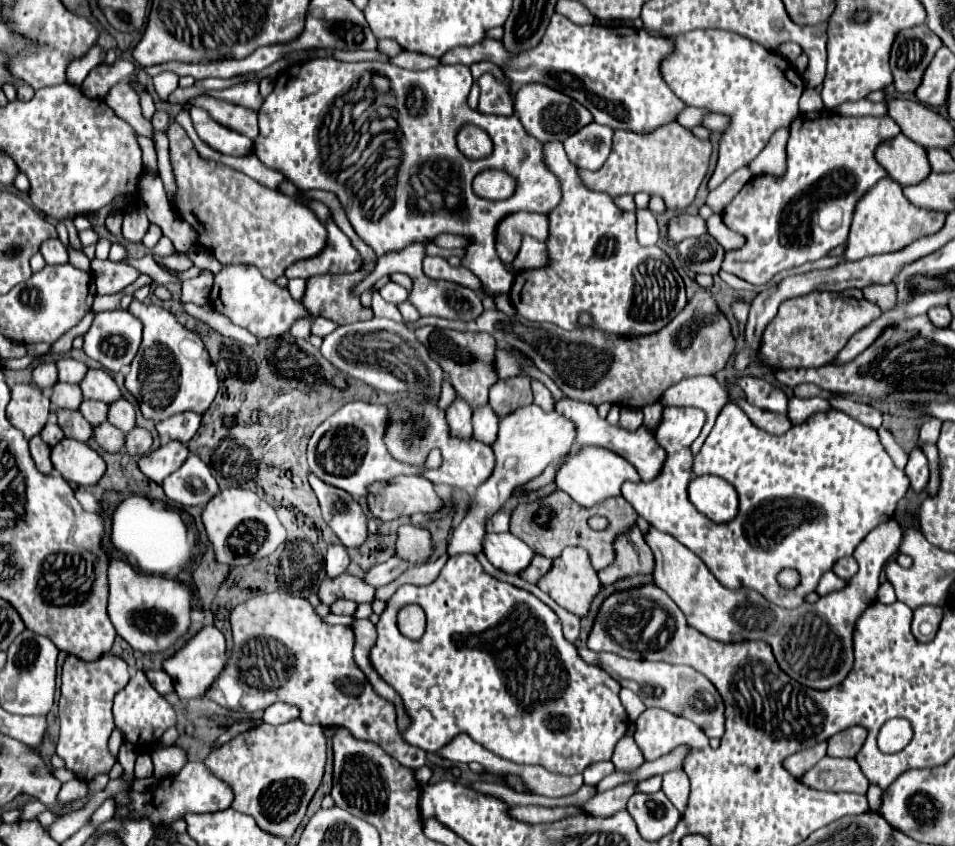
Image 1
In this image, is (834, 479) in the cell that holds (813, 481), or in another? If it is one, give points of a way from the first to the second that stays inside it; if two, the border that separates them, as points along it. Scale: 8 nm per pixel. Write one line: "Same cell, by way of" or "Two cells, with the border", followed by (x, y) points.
Same cell, by way of (825, 478)

